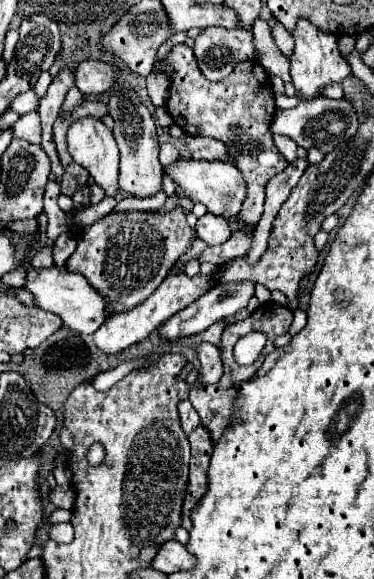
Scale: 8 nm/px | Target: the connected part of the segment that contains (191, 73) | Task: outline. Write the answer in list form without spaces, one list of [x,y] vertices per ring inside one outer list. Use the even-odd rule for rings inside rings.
[[[186,44],[172,46],[172,50],[162,60],[160,68],[162,72],[166,72],[168,68],[174,70],[166,100],[166,110],[174,118],[174,122],[190,136],[200,134],[224,142],[230,160],[234,160],[234,164],[242,172],[248,184],[248,196],[242,204],[242,210],[234,218],[244,222],[244,228],[240,228],[240,232],[252,234],[264,210],[268,180],[280,174],[288,166],[286,158],[274,146],[272,134],[268,134],[270,122],[276,112],[276,102],[268,72],[256,60],[246,60],[236,64],[236,68],[228,78],[220,82],[210,82],[200,72],[194,52]]]

